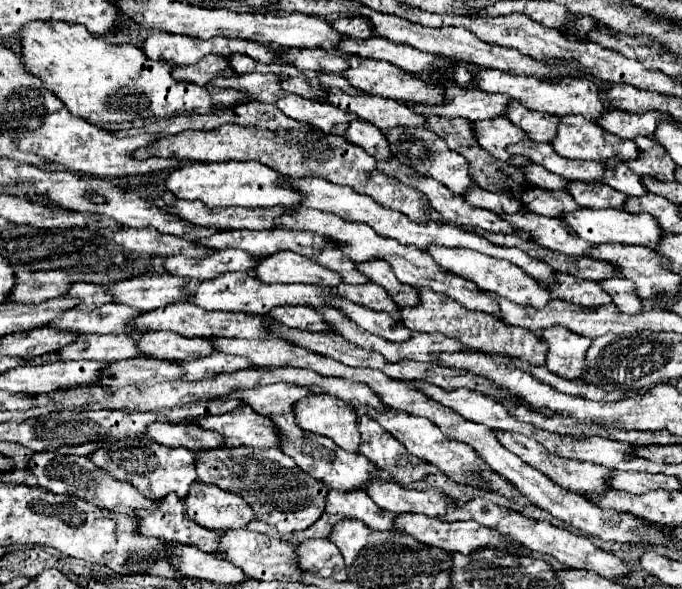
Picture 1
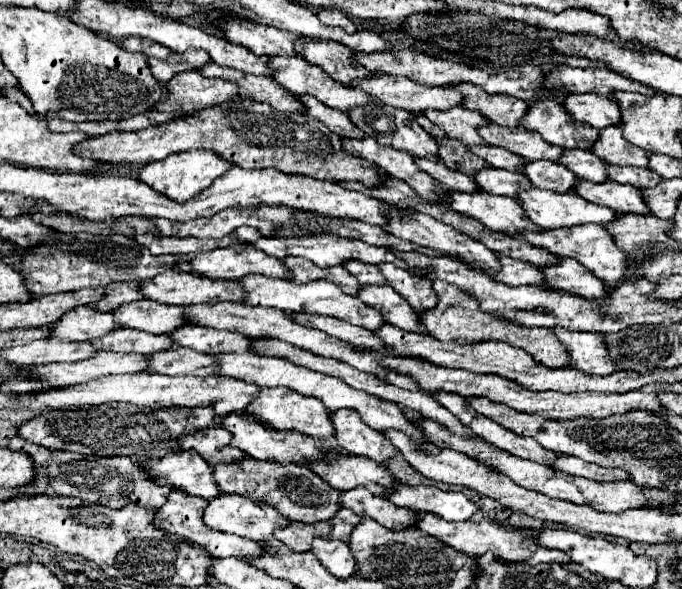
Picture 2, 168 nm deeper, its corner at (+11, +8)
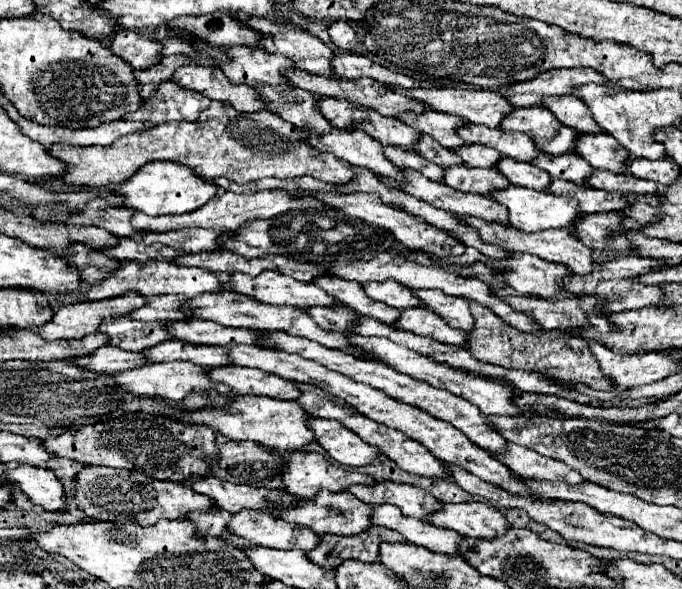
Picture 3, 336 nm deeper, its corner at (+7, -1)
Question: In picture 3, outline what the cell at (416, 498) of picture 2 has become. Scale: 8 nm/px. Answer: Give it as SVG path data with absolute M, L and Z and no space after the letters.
M442 503L442 509L430 513L426 521L472 539L492 539L510 527L504 515L488 503Z

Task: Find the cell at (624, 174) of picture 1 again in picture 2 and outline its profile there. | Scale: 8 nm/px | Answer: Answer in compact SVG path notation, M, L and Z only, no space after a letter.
M564 150L562 158L558 158L558 164L566 166L570 172L576 174L576 178L588 180L588 182L604 182L606 178L606 162L602 162L598 156L594 156L590 150Z

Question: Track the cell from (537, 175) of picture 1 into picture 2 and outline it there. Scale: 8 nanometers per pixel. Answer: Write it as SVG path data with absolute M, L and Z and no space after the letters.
M490 144L468 146L468 150L472 150L478 158L484 158L488 162L488 166L494 166L494 168L504 168L504 170L514 170L516 172L524 162L524 158L518 158L516 154L510 154L510 150L490 146Z

